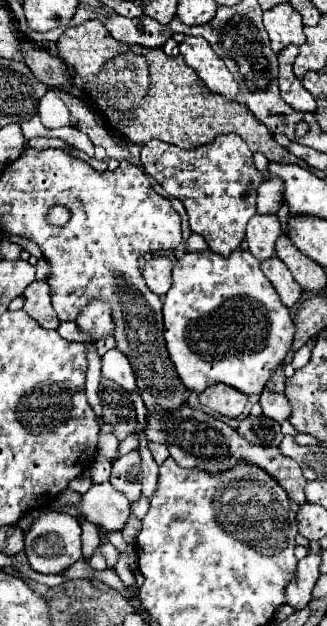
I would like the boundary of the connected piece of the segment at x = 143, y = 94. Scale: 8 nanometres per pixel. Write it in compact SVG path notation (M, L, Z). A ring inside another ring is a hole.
M96 19L66 29L58 39L58 55L84 79L92 109L96 107L96 111L104 115L114 133L120 133L134 143L144 145L150 139L160 139L180 149L194 149L212 143L216 135L238 133L252 153L264 153L272 163L296 163L308 167L302 159L278 147L268 127L244 105L230 103L226 97L210 93L196 71L186 65L182 55L168 57L162 49L126 45L122 47L122 55L114 55L114 59L102 67L102 43L98 43Z

